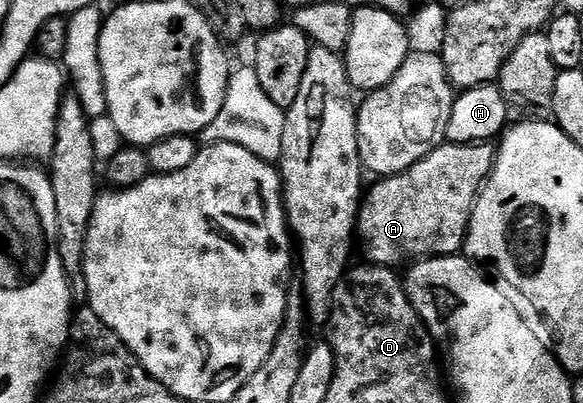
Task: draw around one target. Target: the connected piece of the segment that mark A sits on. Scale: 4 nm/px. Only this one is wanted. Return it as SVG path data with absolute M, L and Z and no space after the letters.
M445 142L406 171L396 176L377 179L376 185L367 189L358 217L358 236L361 241L364 239L364 248L368 251L367 259L381 266L397 266L396 264L404 263L407 265L413 258L457 255L464 247L465 238L468 237L468 223L472 217L476 197L479 196L484 181L492 173L495 164L496 148L491 143Z

